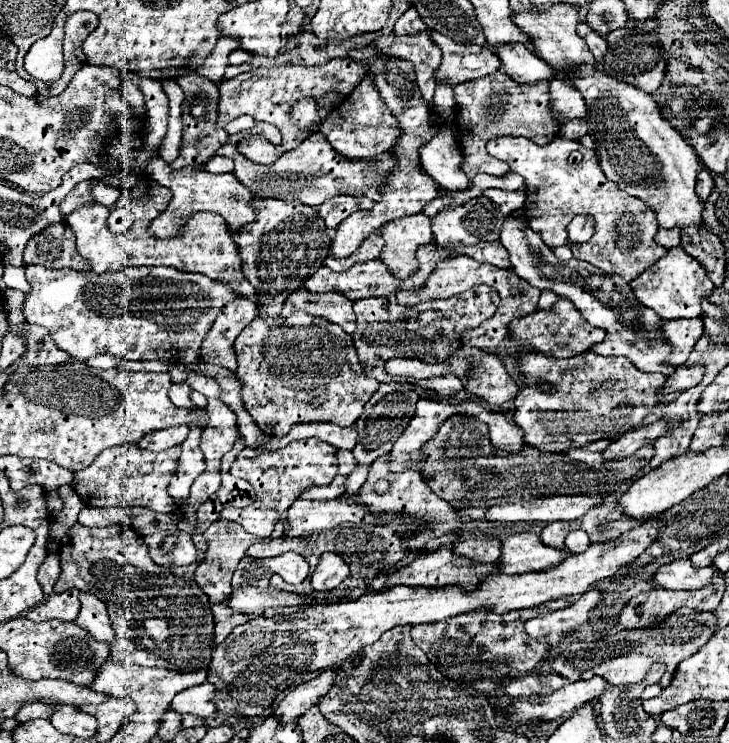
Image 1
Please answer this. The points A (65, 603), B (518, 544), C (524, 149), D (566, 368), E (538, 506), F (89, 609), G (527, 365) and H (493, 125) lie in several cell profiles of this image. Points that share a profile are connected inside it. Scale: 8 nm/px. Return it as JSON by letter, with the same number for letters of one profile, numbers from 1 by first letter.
{"A":1,"B":2,"C":3,"D":4,"E":5,"F":6,"G":4,"H":7}

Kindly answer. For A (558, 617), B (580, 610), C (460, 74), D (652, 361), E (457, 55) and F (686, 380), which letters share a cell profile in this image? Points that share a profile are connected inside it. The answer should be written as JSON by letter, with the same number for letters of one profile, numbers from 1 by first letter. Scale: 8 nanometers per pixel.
{"A":1,"B":1,"C":2,"D":3,"E":2,"F":4}

